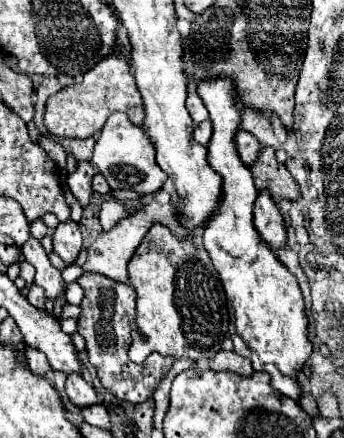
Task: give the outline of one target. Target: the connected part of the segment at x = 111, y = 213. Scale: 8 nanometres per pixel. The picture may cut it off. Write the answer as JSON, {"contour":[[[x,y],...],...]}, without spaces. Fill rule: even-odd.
{"contour":[[[105,201],[105,203],[101,205],[101,215],[99,215],[101,227],[103,227],[105,231],[109,231],[115,223],[121,221],[121,217],[129,217],[133,211],[137,211],[137,209],[123,207],[123,203],[119,203],[119,201]]]}

